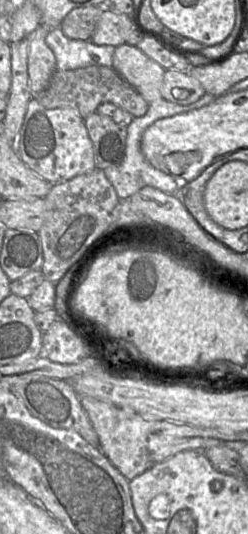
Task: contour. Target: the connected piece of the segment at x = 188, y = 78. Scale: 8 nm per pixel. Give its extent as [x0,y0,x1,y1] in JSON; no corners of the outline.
[161,71,205,105]

